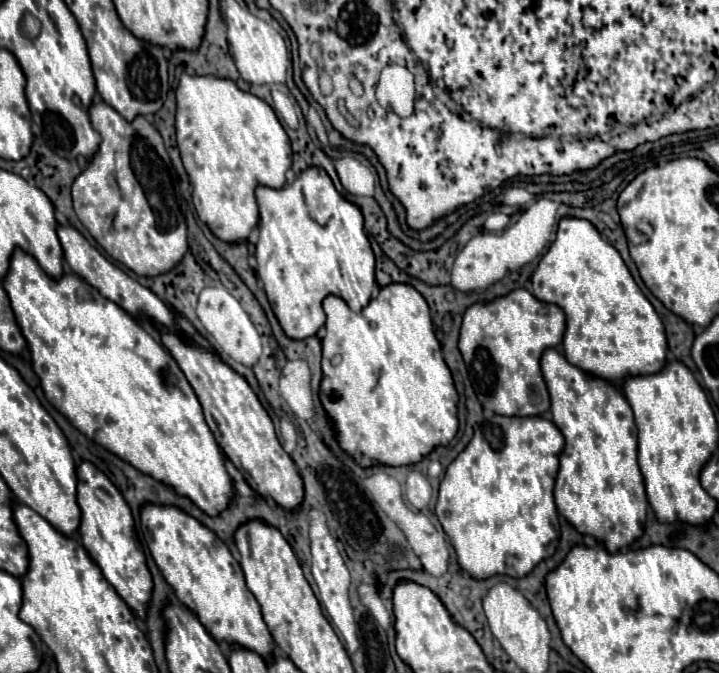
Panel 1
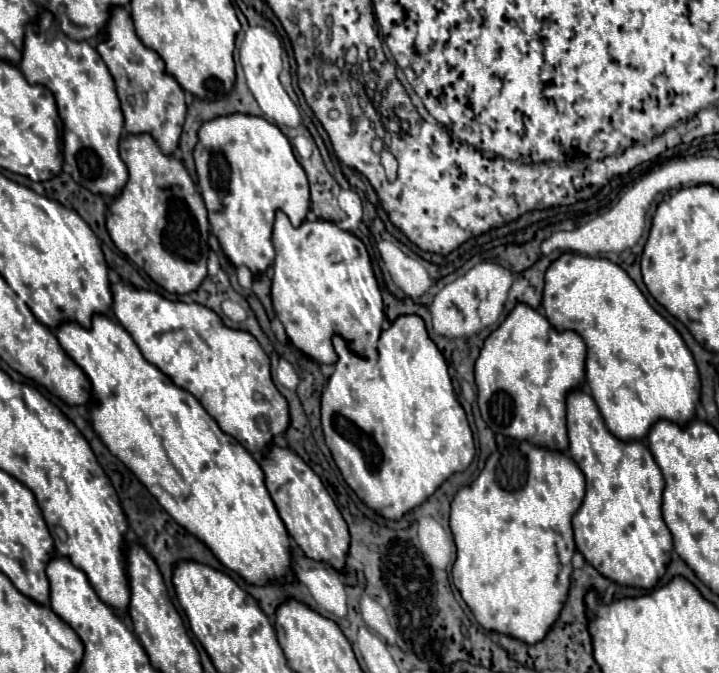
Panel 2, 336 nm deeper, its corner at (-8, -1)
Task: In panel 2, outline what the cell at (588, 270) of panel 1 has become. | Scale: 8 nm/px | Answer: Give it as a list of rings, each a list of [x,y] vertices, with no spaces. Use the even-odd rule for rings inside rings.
[[[562,254],[546,272],[542,306],[548,322],[556,330],[572,330],[584,338],[588,346],[586,382],[608,430],[616,438],[624,442],[640,442],[648,436],[654,422],[660,422],[662,418],[684,426],[696,416],[696,404],[700,400],[700,376],[688,346],[676,328],[648,304],[634,280],[618,264],[606,258]]]

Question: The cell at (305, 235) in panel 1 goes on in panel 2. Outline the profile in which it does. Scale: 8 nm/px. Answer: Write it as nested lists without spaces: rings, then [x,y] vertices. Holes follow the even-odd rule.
[[[284,212],[276,214],[272,244],[276,250],[272,304],[290,342],[318,364],[334,364],[338,356],[332,348],[332,336],[336,334],[350,344],[354,354],[376,360],[376,340],[382,332],[384,308],[364,244],[334,222],[306,220],[300,228],[294,228]]]

